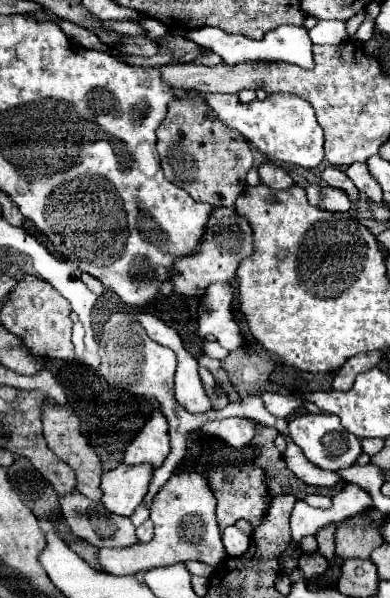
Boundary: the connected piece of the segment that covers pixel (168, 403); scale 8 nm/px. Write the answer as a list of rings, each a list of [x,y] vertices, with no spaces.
[[[116,312],[110,316],[110,320],[104,324],[102,330],[102,338],[100,338],[100,376],[114,388],[122,388],[128,390],[132,394],[138,396],[148,396],[154,398],[168,422],[170,422],[170,454],[164,460],[164,464],[154,472],[154,484],[150,486],[148,494],[146,494],[146,506],[150,504],[150,500],[154,498],[154,494],[160,490],[160,486],[172,476],[172,472],[178,468],[178,464],[182,462],[184,454],[186,454],[186,434],[190,434],[192,430],[198,430],[202,424],[212,422],[212,420],[222,420],[222,418],[230,418],[230,416],[240,416],[240,418],[252,418],[264,426],[272,426],[278,430],[280,436],[284,436],[286,442],[292,442],[290,434],[288,434],[288,422],[286,420],[278,420],[276,416],[272,416],[266,408],[260,396],[246,396],[244,400],[240,400],[238,404],[228,404],[222,410],[208,410],[204,414],[192,414],[188,412],[182,404],[178,404],[178,400],[174,398],[174,372],[176,372],[176,354],[170,348],[164,348],[160,344],[156,344],[154,340],[148,338],[146,330],[140,326],[140,322],[136,318],[132,318],[126,312]]]

